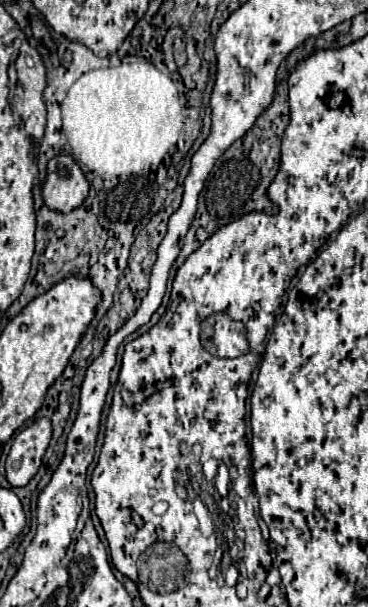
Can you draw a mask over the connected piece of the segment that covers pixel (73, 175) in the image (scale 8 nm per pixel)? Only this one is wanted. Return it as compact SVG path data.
M71 155L53 157L47 165L45 183L41 185L43 203L53 211L69 213L77 209L87 195L89 183L79 165L73 161L73 157Z

